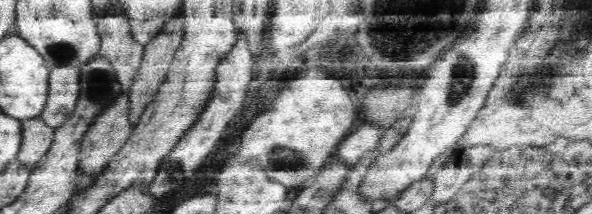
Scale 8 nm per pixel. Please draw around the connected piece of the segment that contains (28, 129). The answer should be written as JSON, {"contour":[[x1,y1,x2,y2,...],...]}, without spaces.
{"contour":[[41,116,22,121,23,144,17,159,25,168,33,169,51,148,56,128,47,125]]}

